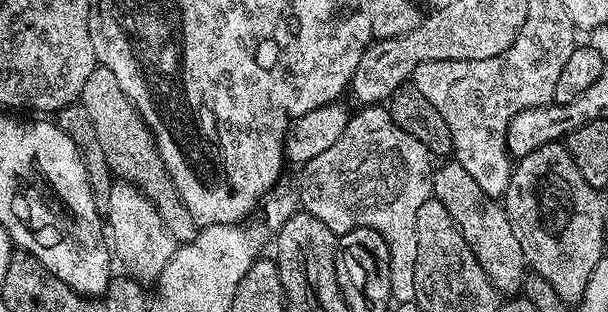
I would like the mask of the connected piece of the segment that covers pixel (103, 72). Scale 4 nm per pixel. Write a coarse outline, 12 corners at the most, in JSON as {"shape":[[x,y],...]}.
{"shape":[[96,65],[79,102],[112,175],[193,240],[151,129],[117,76]]}

